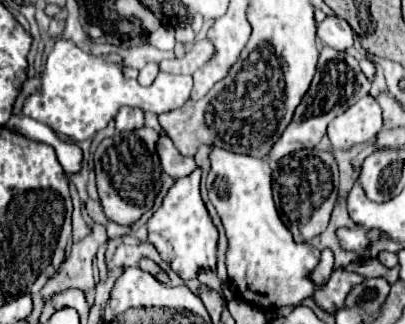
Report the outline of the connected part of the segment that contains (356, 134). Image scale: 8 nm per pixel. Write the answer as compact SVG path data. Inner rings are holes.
M373 96L361 98L341 116L337 116L327 134L335 150L347 150L355 144L375 140L375 136L383 130L383 112L379 102Z

